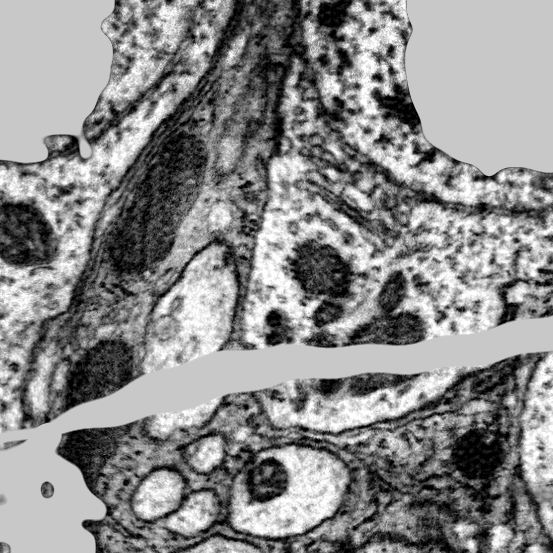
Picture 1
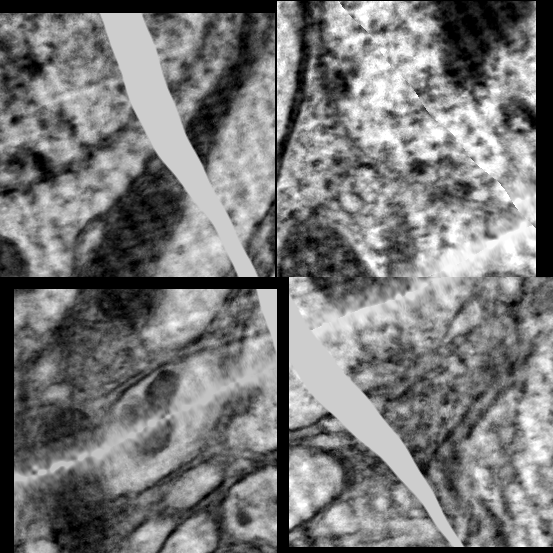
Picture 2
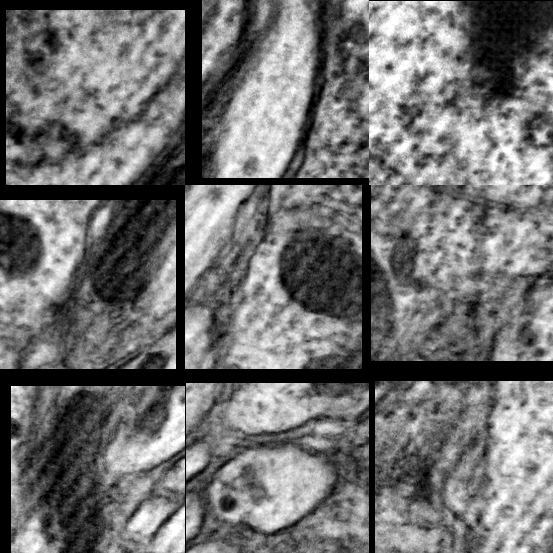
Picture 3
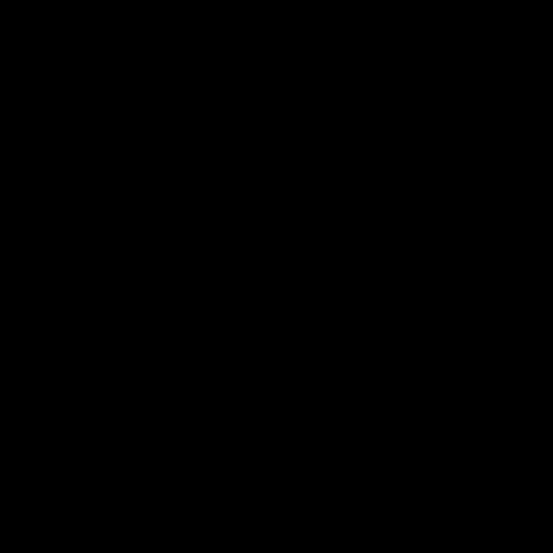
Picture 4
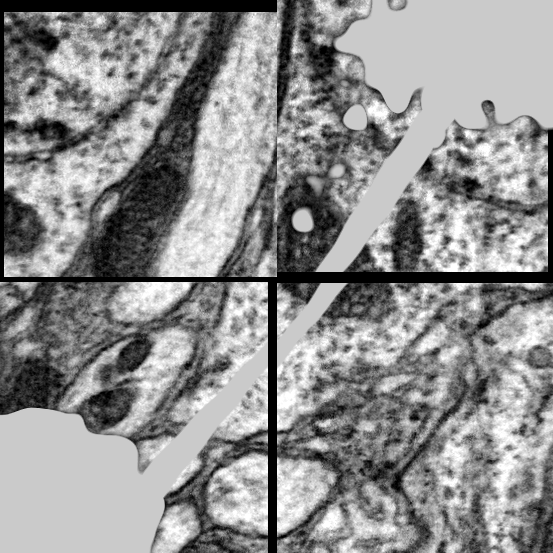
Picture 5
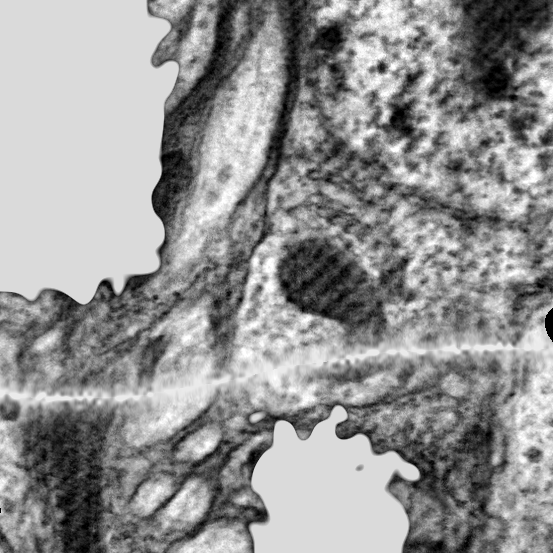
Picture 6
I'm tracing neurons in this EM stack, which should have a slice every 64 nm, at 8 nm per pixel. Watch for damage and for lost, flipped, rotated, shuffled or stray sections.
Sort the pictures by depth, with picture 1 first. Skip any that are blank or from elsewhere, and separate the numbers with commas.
1, 6, 3, 2, 5

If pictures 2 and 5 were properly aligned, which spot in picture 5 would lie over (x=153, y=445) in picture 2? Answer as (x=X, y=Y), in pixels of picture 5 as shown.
(x=113, y=415)

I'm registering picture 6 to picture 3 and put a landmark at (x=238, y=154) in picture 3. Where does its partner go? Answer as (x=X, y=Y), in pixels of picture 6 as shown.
(x=212, y=161)

